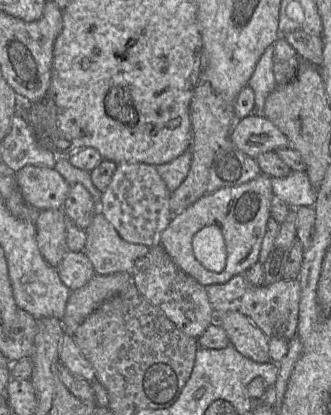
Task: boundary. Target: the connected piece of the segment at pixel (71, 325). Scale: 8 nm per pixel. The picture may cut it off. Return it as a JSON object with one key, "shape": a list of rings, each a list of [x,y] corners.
{"shape":[[[129,273],[95,274],[84,286],[71,291],[62,319],[65,332],[73,334],[86,317],[104,301],[130,285],[132,275]]]}

